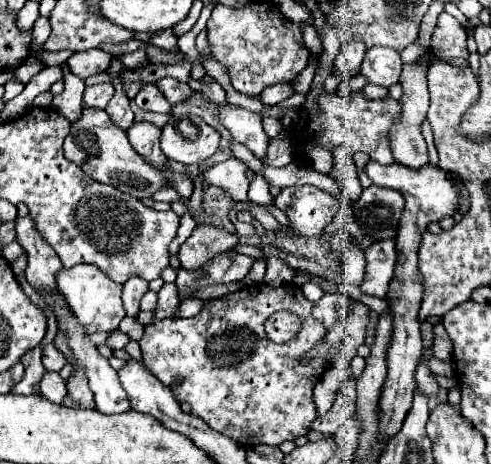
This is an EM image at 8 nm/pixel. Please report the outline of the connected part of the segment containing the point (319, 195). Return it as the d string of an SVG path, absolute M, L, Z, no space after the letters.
M313 185L285 187L275 197L275 205L285 211L289 225L295 231L305 231L305 237L321 237L323 229L335 219L341 209L341 199Z

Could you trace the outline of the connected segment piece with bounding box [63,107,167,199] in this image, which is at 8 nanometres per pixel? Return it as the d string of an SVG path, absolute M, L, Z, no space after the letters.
M85 107L83 115L77 123L71 125L71 133L67 135L65 141L65 157L73 163L77 163L91 179L99 183L111 183L119 191L135 195L137 199L153 197L159 189L167 189L167 183L163 183L163 175L151 167L145 159L139 159L139 153L131 147L127 133L113 125L109 115L101 109L91 109Z

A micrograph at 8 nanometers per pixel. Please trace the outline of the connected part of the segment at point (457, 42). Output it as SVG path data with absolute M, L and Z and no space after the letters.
M449 13L439 15L435 33L431 37L431 51L441 59L469 57L465 27Z

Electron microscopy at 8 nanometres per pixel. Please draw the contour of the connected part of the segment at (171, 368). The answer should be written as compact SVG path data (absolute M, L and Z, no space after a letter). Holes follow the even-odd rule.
M259 283L259 285L251 285L251 287L243 287L241 291L235 291L221 297L221 299L213 299L205 303L203 311L195 317L189 317L189 319L161 319L161 321L155 321L151 325L145 327L145 333L139 341L141 345L141 353L143 353L143 363L147 365L147 369L165 385L173 391L177 403L189 403L191 405L191 415L203 419L211 429L219 431L221 435L227 435L229 439L235 439L237 443L243 443L243 447L251 447L251 445L281 445L283 441L295 441L297 437L301 435L307 435L309 429L311 429L311 423L317 419L317 407L315 407L315 401L313 401L313 387L317 383L317 379L321 377L321 373L325 371L325 363L317 357L317 359L311 359L309 363L303 363L301 357L315 347L315 343L325 335L325 327L315 321L311 317L311 309L313 309L313 303L307 301L303 297L303 291L299 285L293 285L293 283L287 283L287 285L281 285L281 287L271 287L271 285L265 285L265 283ZM275 309L287 309L295 315L301 317L301 329L297 333L295 339L287 341L287 343L273 343L271 339L267 339L265 335L265 329L263 329L263 323L269 319L269 315L275 311Z

